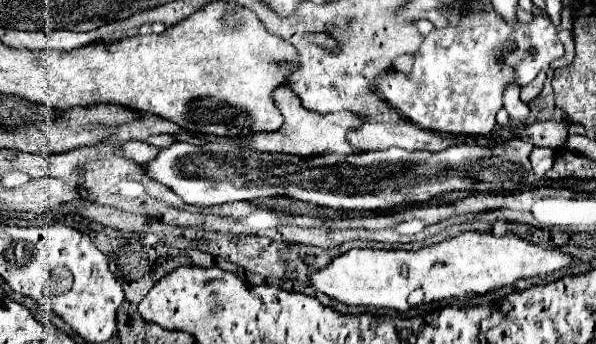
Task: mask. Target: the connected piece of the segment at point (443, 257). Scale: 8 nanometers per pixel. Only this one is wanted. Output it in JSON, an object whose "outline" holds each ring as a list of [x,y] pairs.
{"outline":[[[460,233],[448,241],[418,251],[350,249],[336,257],[324,271],[310,277],[310,283],[324,295],[348,305],[372,305],[394,311],[408,311],[418,305],[448,305],[470,295],[486,295],[510,287],[520,279],[536,279],[568,269],[574,259],[560,249],[546,249],[524,241],[516,233]]]}

